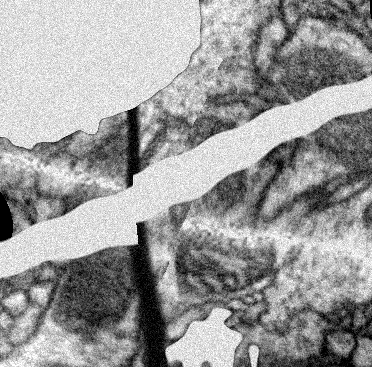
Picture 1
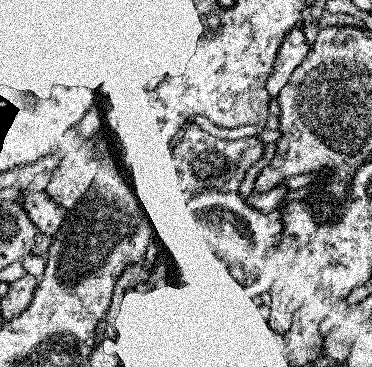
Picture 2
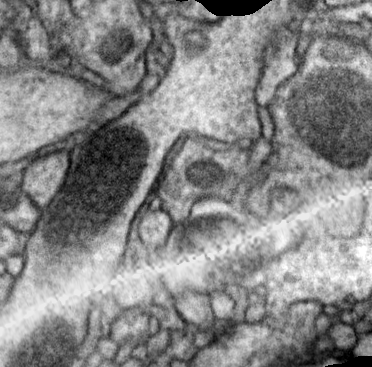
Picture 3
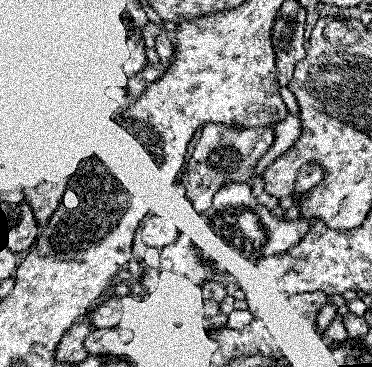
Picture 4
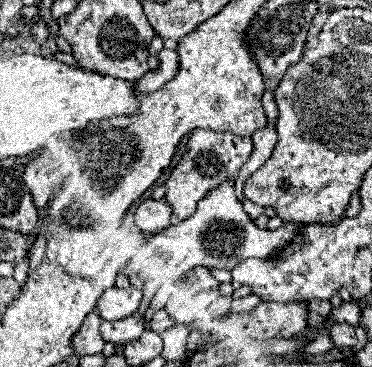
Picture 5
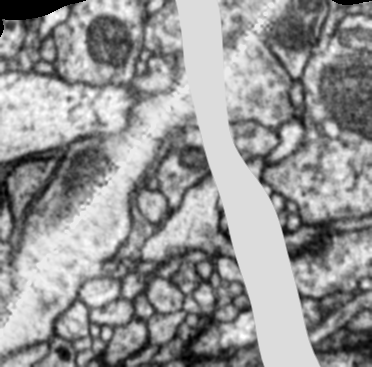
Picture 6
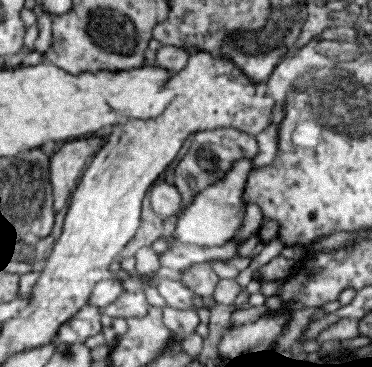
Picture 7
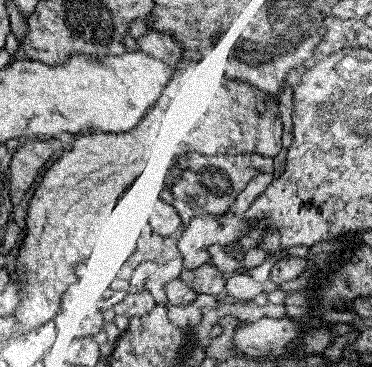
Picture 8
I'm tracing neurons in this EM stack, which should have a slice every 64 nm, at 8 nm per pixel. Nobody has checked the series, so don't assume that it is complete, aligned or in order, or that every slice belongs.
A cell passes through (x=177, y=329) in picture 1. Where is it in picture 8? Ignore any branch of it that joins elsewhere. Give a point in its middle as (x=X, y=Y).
(x=178, y=295)

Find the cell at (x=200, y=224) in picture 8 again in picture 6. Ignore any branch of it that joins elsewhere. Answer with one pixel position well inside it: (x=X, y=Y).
(x=197, y=224)

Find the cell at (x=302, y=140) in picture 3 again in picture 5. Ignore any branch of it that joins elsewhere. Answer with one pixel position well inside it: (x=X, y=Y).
(x=342, y=111)

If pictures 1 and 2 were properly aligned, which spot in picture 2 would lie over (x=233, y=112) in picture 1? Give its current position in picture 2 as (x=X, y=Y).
(x=242, y=146)

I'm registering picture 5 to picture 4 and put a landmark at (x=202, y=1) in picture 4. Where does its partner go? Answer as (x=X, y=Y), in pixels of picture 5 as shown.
(x=188, y=11)

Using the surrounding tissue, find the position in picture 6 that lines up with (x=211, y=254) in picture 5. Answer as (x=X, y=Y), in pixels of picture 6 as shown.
(x=199, y=251)

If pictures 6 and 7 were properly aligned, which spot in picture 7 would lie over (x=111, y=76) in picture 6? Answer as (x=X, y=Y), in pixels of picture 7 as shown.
(x=121, y=67)

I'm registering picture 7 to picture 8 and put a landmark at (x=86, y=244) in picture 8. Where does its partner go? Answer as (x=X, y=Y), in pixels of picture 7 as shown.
(x=113, y=240)

